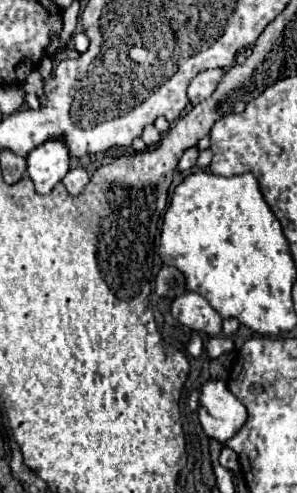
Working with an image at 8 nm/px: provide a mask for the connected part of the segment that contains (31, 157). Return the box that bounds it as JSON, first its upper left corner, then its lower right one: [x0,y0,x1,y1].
[27,141,69,195]

